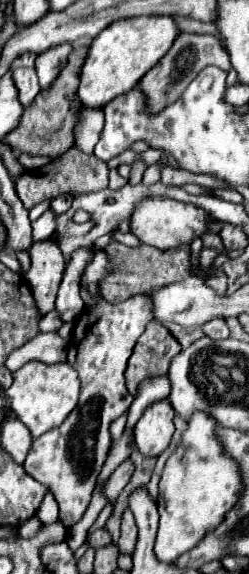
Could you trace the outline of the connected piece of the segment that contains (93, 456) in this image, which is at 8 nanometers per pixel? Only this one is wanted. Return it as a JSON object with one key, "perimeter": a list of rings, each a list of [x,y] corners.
{"perimeter":[[[99,250],[83,274],[83,288],[95,296],[97,304],[83,312],[79,322],[73,326],[73,334],[67,346],[67,362],[75,366],[81,380],[79,404],[59,428],[49,430],[41,438],[33,440],[31,450],[23,462],[27,474],[31,474],[37,482],[53,492],[59,504],[59,522],[67,530],[83,518],[91,502],[91,492],[111,448],[111,422],[127,412],[133,402],[133,396],[125,388],[123,374],[135,342],[145,332],[145,326],[153,320],[151,302],[145,294],[133,296],[119,304],[111,304],[99,294],[97,282],[105,278],[109,270],[111,264],[107,254]]]}

